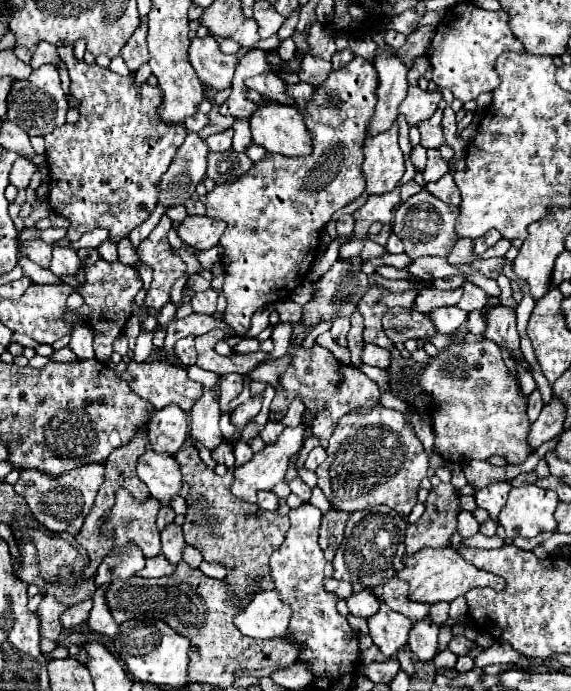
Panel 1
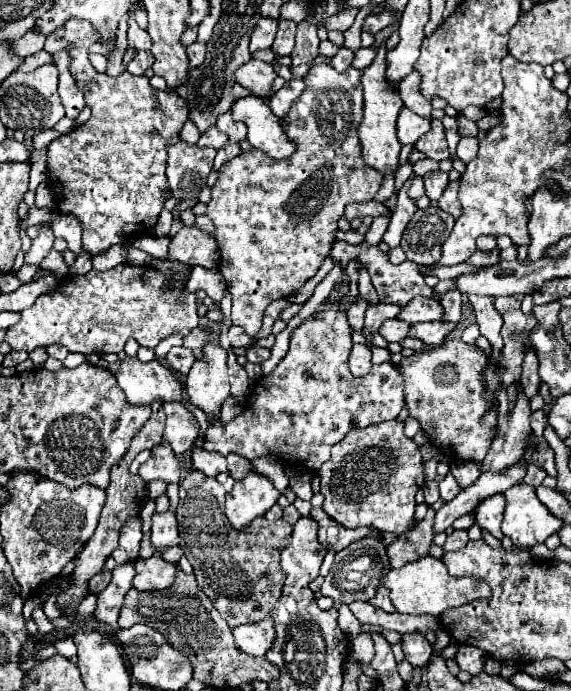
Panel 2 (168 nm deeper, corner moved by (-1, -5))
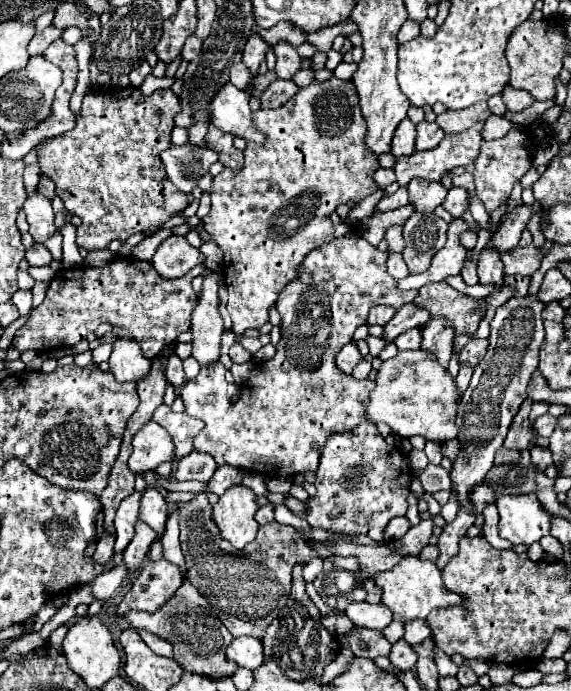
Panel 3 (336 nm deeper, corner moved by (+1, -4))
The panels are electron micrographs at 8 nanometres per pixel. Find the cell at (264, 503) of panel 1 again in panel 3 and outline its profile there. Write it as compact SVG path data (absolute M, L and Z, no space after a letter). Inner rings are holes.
M266 504L266 506L262 506L262 508L258 510L258 514L256 514L256 522L258 522L260 526L264 526L264 524L272 524L272 522L274 522L274 508L272 508L272 504Z

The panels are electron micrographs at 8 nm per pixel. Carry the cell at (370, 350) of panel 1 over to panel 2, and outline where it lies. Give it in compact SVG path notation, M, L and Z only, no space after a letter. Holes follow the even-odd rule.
M352 345L352 351L350 351L350 371L352 375L364 375L372 369L372 351L368 345Z

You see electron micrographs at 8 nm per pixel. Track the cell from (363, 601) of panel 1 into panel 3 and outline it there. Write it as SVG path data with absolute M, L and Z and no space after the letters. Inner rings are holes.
M358 602L350 604L346 608L346 616L362 628L372 630L384 630L392 622L392 612L384 604L370 604L370 602Z

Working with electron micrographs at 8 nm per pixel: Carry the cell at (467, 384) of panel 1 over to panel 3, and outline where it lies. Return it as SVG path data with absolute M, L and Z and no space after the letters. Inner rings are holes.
M424 350L398 352L394 358L382 362L374 384L376 386L370 394L370 404L366 408L368 422L384 422L392 428L394 434L400 434L402 438L424 436L434 442L456 438L456 382L448 374L448 370L438 366L434 356L426 354Z

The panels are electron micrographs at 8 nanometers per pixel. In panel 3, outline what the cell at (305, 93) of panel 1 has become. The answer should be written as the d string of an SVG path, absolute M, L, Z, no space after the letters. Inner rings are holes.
M274 80L260 96L262 108L278 108L286 104L294 94L298 92L298 86L290 80Z

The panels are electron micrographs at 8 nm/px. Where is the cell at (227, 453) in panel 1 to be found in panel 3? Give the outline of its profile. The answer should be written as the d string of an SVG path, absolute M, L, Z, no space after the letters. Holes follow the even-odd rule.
M190 452L176 464L174 478L176 480L198 480L198 482L208 482L216 470L214 458L202 452Z

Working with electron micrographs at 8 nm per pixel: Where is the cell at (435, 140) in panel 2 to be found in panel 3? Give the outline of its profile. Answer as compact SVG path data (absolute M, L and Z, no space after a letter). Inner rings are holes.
M420 122L416 126L418 136L416 136L416 150L430 150L436 148L440 144L440 140L444 138L442 128L436 122Z

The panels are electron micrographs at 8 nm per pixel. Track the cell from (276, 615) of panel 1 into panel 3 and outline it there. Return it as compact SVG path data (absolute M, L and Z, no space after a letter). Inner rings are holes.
M240 636L232 642L232 646L226 650L226 658L230 662L236 662L240 668L246 670L256 670L262 666L264 662L264 654L262 654L262 640L258 638L248 638L248 636Z

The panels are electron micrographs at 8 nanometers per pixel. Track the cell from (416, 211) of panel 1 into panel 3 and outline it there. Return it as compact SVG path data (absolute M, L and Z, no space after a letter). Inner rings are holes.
M412 214L404 224L406 248L402 252L410 274L420 274L430 266L432 256L446 244L448 224L436 214Z

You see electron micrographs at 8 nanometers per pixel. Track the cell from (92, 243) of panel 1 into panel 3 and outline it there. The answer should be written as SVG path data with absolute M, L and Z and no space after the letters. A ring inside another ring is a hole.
M60 232L52 234L52 236L44 242L44 246L50 250L50 254L52 254L54 260L60 260L60 258L62 258L62 234L60 234Z

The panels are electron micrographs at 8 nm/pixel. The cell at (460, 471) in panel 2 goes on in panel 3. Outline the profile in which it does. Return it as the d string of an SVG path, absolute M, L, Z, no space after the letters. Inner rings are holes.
M454 492L451 493L451 496L448 502L442 506L440 515L444 518L446 524L450 524L457 516L457 513L460 509L458 501L456 500L456 494Z

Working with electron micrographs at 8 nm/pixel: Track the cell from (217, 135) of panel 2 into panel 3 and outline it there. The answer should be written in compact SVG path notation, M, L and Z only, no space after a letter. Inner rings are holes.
M198 122L198 124L190 126L190 128L188 128L188 140L190 140L190 144L202 146L206 132L208 132L208 122Z

